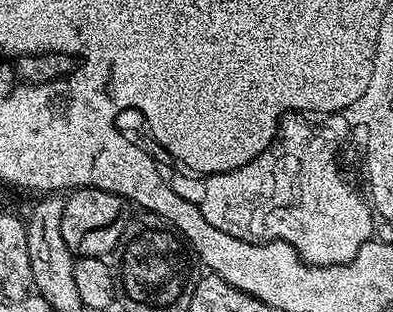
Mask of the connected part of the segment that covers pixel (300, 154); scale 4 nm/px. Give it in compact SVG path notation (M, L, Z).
M283 114L269 147L249 163L206 175L179 171L183 173L170 174L169 180L171 190L181 195L183 201L197 206L209 227L217 227L217 231L225 231L225 235L233 235L233 239L256 243L284 241L296 249L299 260L309 265L344 265L357 255L357 251L361 251L366 241L372 240L376 218L364 194L359 194L347 182L341 170L341 164L335 160L335 141L331 141L331 133L327 133L323 125Z

